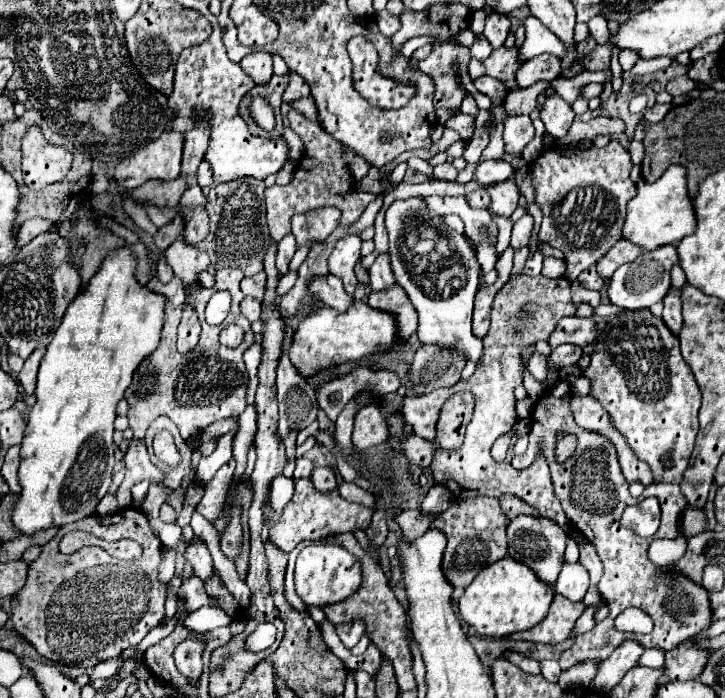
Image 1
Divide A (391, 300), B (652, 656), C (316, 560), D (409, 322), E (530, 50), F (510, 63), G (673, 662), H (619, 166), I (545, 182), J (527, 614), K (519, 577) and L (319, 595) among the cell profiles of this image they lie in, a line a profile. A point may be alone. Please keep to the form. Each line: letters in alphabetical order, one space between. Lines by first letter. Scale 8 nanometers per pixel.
A D
B
C L
E
F
G
H I
J K

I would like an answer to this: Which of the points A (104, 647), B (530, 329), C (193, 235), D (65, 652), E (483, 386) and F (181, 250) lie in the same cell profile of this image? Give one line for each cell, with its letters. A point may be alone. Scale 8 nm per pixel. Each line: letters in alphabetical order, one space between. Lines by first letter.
A D
B E
C
F

